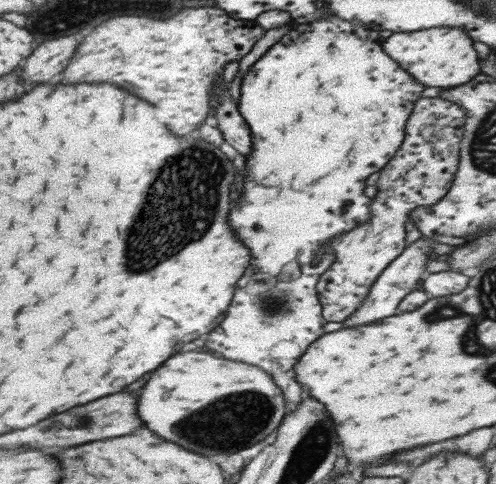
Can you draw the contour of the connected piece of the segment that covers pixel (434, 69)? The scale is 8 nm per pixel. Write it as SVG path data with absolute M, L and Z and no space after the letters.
M439 28L439 30L417 30L413 34L391 34L381 44L383 52L395 60L395 64L405 70L415 84L433 90L451 90L479 78L479 56L473 48L473 40L453 28Z

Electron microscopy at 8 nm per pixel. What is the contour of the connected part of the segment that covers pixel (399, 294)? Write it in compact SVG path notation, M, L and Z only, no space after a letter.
M419 238L415 244L407 246L397 258L395 262L391 262L391 266L387 266L387 270L383 270L383 274L379 274L379 278L371 284L371 290L367 294L367 298L363 300L363 304L347 318L343 320L343 328L353 328L353 326L365 326L365 324L373 324L381 318L387 318L393 314L393 310L397 308L397 304L401 302L401 298L409 292L415 292L419 280L423 280L425 276L425 264L427 264L427 254L429 254L429 244L427 238Z

